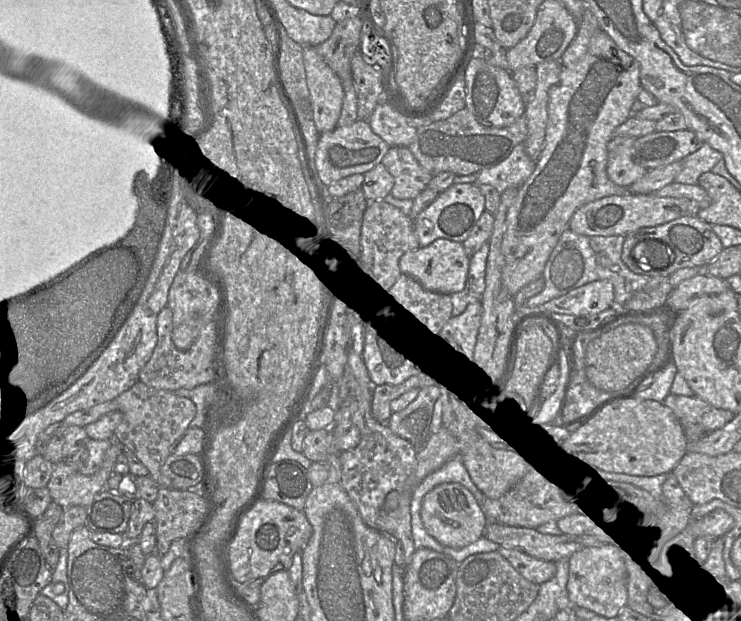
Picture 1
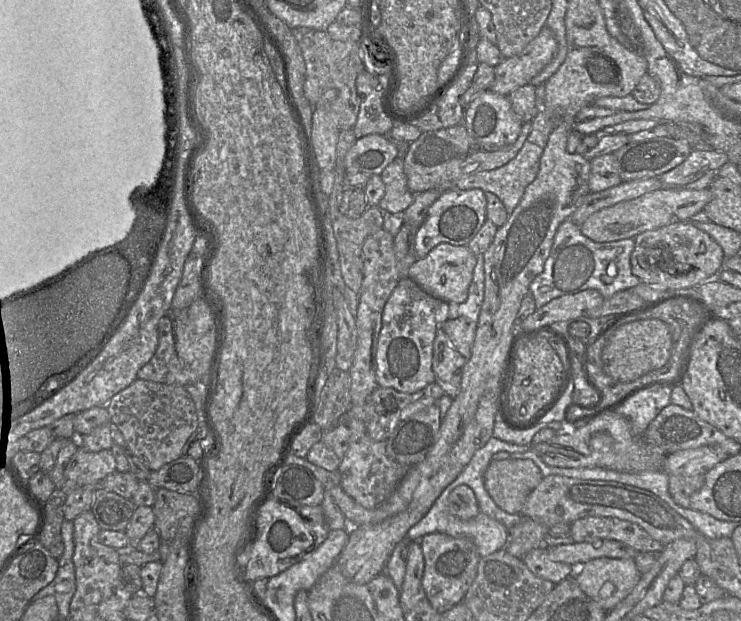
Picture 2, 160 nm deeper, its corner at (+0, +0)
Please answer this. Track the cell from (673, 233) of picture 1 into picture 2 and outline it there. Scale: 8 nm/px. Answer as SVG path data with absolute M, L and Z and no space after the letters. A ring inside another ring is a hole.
M691 221L675 222L662 228L646 231L635 238L630 255L632 274L642 283L657 290L673 290L675 293L689 292L700 284L717 277L723 269L722 248Z

